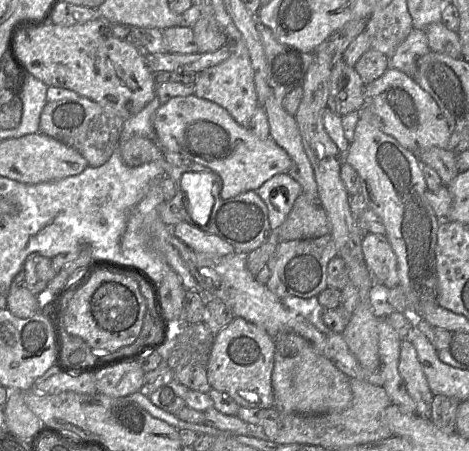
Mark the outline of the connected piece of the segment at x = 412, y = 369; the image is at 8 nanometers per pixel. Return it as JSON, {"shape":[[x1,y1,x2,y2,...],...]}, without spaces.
{"shape":[[409,339,401,341,399,373,416,405,416,413,430,418,433,394,423,373,417,351]]}

